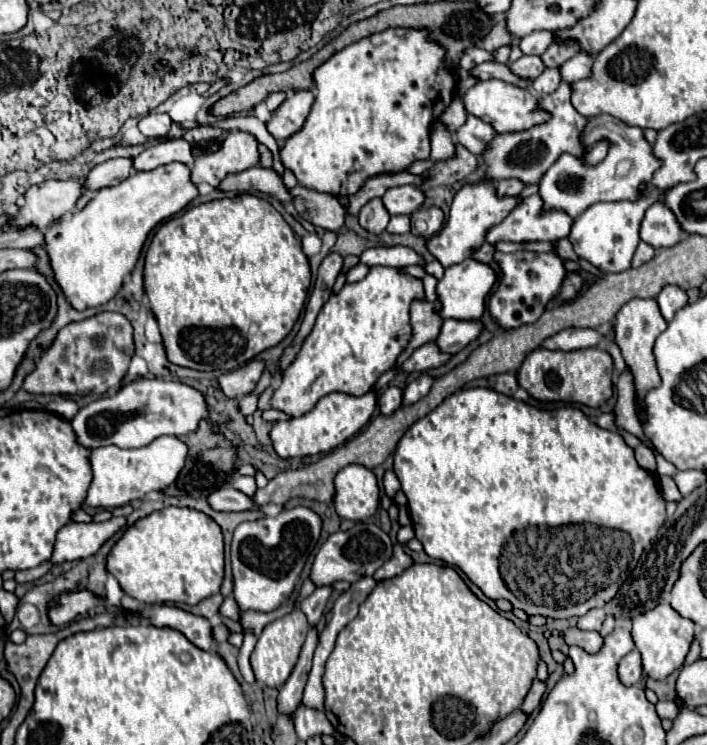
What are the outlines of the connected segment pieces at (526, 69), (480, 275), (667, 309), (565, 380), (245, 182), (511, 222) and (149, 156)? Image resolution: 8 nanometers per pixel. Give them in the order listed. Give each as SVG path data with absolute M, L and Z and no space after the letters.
M524 55L518 61L510 63L510 71L514 75L518 75L520 79L530 79L530 81L534 81L538 73L542 73L542 69L544 69L544 63L536 55Z
M464 259L462 263L448 267L444 277L436 285L436 299L442 305L440 317L458 319L458 321L478 321L486 309L486 297L494 283L496 283L496 273L488 265L476 263L474 259Z
M668 285L668 287L664 287L664 289L660 291L660 295L656 297L656 301L658 301L658 305L660 305L662 317L664 317L666 321L670 321L670 319L676 315L676 311L682 309L682 307L688 303L688 295L684 293L684 289Z
M588 347L588 349L578 349L572 353L564 351L548 351L548 349L536 349L532 351L520 371L518 371L518 383L524 387L534 399L540 401L578 401L588 407L598 407L600 403L608 401L612 397L612 371L614 363L612 357L598 349L598 347Z
M250 167L250 169L236 173L236 175L226 175L220 181L218 189L224 193L226 191L248 193L252 189L258 189L258 191L264 191L268 195L274 195L284 205L290 205L290 201L292 201L288 189L282 183L282 177L276 175L272 169L262 169L262 167Z
M534 193L522 203L518 203L510 215L492 227L486 235L486 243L498 241L550 241L556 243L562 237L568 237L572 227L572 217L564 211L548 211L540 213L542 201Z
M170 139L170 141L158 143L158 145L152 145L152 147L144 149L140 155L132 157L134 171L152 171L152 169L156 169L160 165L168 165L168 163L192 165L194 163L192 145L184 139Z

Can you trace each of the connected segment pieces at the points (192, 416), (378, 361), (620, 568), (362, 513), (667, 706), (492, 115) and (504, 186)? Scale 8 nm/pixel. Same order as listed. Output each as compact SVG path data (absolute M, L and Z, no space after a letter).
M136 379L128 385L124 385L116 395L112 397L104 397L104 399L96 399L92 403L88 403L86 407L82 407L76 417L70 421L74 433L76 433L76 441L82 447L88 449L96 449L96 447L106 447L106 445L116 445L116 447L142 447L148 445L150 441L154 441L156 437L162 435L186 435L188 431L196 431L198 423L202 419L208 417L208 409L206 409L206 401L204 395L184 383L178 381L164 381L164 379Z
M372 267L362 281L346 283L340 289L340 293L332 295L328 303L324 303L324 307L320 309L320 315L316 317L316 323L308 339L302 343L300 351L296 353L296 359L284 371L282 383L272 395L270 401L272 409L300 417L312 411L318 399L328 393L348 393L354 397L368 393L370 387L376 383L376 379L394 365L396 357L404 351L404 347L412 337L410 303L414 299L424 299L422 281L412 275L400 275L392 267Z
M486 387L456 391L454 395L446 397L426 417L418 419L404 433L404 437L396 447L394 473L396 471L402 491L408 497L408 509L416 539L424 545L424 551L434 559L460 567L468 575L468 579L484 591L486 597L508 599L516 609L522 609L528 615L566 619L566 617L582 617L586 611L594 607L604 607L618 593L628 575L634 571L644 547L656 537L658 529L666 519L666 503L664 499L660 499L656 475L638 465L634 449L630 449L624 443L620 433L612 433L598 427L576 407L558 407L552 411L544 411Z
M348 465L336 475L336 513L342 519L364 521L378 509L378 481L368 467Z
M658 701L656 703L656 713L658 713L658 717L666 717L666 719L674 719L678 713L680 713L680 709L678 709L678 705L674 703L674 701Z
M500 79L478 81L474 87L470 87L464 93L462 101L464 101L464 107L470 115L480 117L488 125L492 125L496 133L506 133L506 131L514 133L514 131L530 129L530 127L546 123L550 119L550 115L546 111L538 109L538 99L530 91L520 89L516 85L510 85L510 83L504 83Z
M504 179L498 181L494 187L496 187L496 195L500 197L516 197L524 189L524 185L518 179Z

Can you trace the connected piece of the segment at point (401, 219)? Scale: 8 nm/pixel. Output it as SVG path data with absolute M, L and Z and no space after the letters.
M394 215L394 217L390 217L390 223L388 223L386 231L388 233L396 233L396 235L408 233L410 231L410 217L408 215Z

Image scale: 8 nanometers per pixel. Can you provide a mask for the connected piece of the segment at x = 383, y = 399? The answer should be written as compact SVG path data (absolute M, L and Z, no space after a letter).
M388 387L382 391L382 395L378 399L378 407L380 407L382 415L392 415L400 405L402 405L402 389Z

